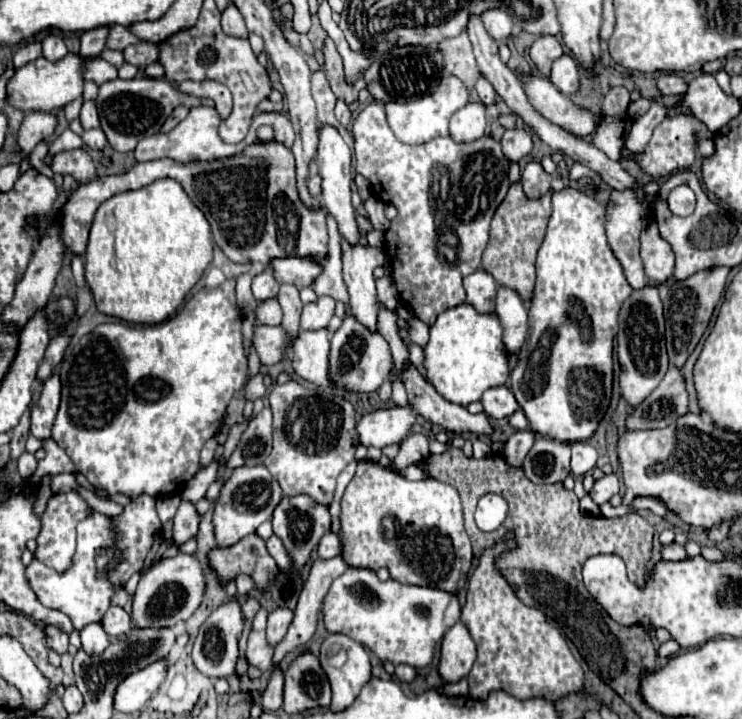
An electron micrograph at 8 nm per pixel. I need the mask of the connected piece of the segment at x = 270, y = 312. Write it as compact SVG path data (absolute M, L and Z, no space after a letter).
M269 299L257 305L257 323L261 325L279 325L283 321L283 309L277 299Z

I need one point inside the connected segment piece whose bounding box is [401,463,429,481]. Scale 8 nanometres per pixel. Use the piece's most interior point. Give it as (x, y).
(414, 472)

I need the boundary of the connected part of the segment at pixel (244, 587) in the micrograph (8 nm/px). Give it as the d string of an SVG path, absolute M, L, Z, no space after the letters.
M237 575L235 583L237 583L237 595L243 601L247 597L247 593L253 589L253 579L249 575Z

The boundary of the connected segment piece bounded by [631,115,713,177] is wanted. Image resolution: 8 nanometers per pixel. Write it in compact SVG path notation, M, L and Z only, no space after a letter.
M689 115L667 117L653 131L653 137L651 137L649 145L645 147L645 151L639 153L639 155L631 155L631 157L635 157L639 161L641 169L647 175L651 175L651 177L669 177L675 171L683 171L683 169L691 167L691 163L695 161L695 139L699 135L705 135L705 137L713 139L713 133L701 121L697 121L695 117L689 117Z

